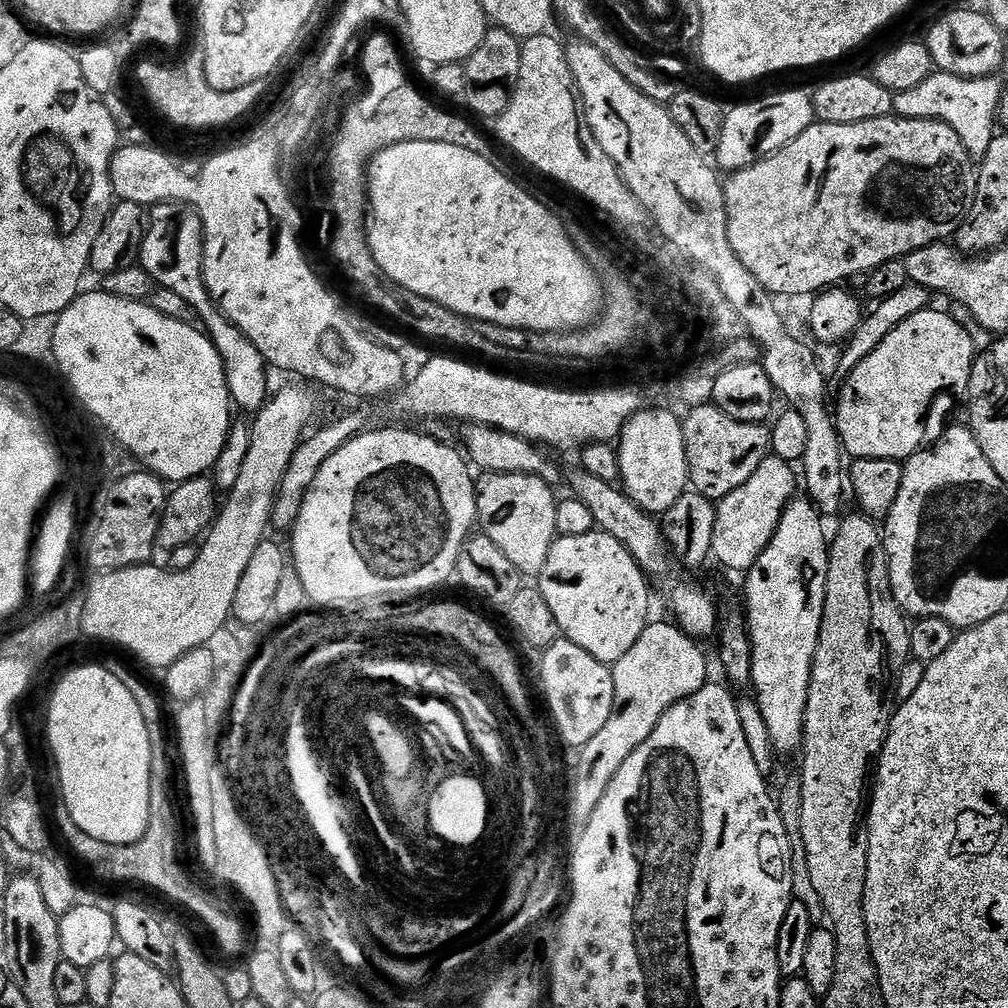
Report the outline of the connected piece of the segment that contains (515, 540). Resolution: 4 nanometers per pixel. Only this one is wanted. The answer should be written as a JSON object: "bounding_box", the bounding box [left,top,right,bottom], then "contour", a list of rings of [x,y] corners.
{"bounding_box":[476,472,597,578],"contour":[[[486,472],[483,473],[476,480],[476,518],[478,521],[478,528],[483,535],[490,538],[490,542],[494,542],[494,546],[498,546],[498,550],[502,550],[502,554],[506,554],[506,558],[510,558],[510,562],[514,562],[514,566],[525,577],[532,576],[532,578],[539,577],[542,566],[546,566],[546,558],[552,549],[552,542],[557,536],[565,536],[566,538],[575,538],[581,534],[590,534],[597,531],[596,523],[594,522],[594,514],[590,514],[590,510],[583,505],[582,501],[575,498],[567,498],[556,508],[556,496],[553,485],[542,482],[542,478],[537,476],[527,476],[526,474],[502,474],[501,472]]]}

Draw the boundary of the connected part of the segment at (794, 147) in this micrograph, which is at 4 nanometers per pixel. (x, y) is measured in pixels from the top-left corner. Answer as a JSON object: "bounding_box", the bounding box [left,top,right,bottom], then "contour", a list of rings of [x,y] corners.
{"bounding_box":[724,114,977,297],"contour":[[[893,114],[882,118],[870,118],[870,122],[849,124],[814,122],[782,150],[727,177],[728,180],[724,184],[724,201],[730,246],[734,254],[738,254],[742,266],[746,266],[746,270],[750,270],[750,274],[754,274],[754,278],[758,278],[758,282],[762,282],[764,289],[771,292],[773,297],[808,295],[811,297],[839,285],[844,282],[840,280],[848,280],[859,272],[871,274],[878,266],[909,256],[922,246],[939,244],[955,237],[956,231],[967,221],[968,213],[972,211],[972,203],[976,197],[977,171],[977,165],[962,146],[958,134],[954,134],[954,130],[950,130],[950,126],[946,126],[941,120],[906,120]]]}

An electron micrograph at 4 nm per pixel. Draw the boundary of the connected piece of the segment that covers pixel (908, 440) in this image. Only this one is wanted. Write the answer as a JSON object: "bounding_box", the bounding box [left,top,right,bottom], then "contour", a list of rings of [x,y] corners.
{"bounding_box":[834,310,977,461],"contour":[[[925,310],[914,314],[914,318],[906,318],[906,322],[902,322],[902,326],[898,326],[890,335],[887,336],[870,354],[870,358],[862,358],[862,362],[858,362],[858,366],[854,366],[852,372],[847,373],[843,377],[844,385],[840,388],[840,401],[834,404],[834,419],[836,429],[840,435],[840,445],[844,448],[845,453],[852,460],[865,460],[866,458],[890,458],[891,460],[907,461],[909,456],[919,452],[925,443],[924,435],[927,434],[928,428],[924,425],[924,419],[928,416],[928,411],[932,408],[936,396],[940,396],[943,392],[960,392],[967,393],[968,383],[972,377],[972,365],[976,363],[977,351],[974,342],[970,338],[968,330],[961,326],[956,319],[947,311],[932,312],[933,310]]]}

